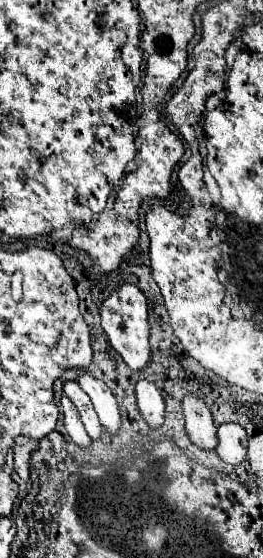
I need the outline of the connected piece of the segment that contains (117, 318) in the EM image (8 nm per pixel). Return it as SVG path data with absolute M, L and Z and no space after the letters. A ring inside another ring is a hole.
M123 283L117 291L109 293L109 297L103 301L101 309L101 327L105 333L109 333L109 343L115 351L121 353L123 361L131 369L143 369L147 361L151 359L151 347L149 347L149 323L147 323L147 297L141 293L139 287Z

